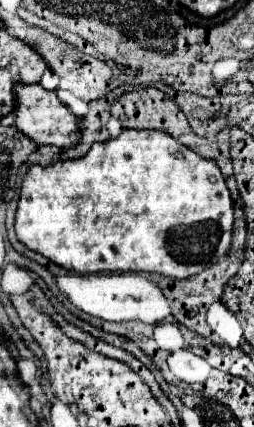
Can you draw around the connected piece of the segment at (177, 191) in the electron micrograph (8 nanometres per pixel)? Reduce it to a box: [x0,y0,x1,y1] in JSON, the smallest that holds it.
[16,130,234,278]

